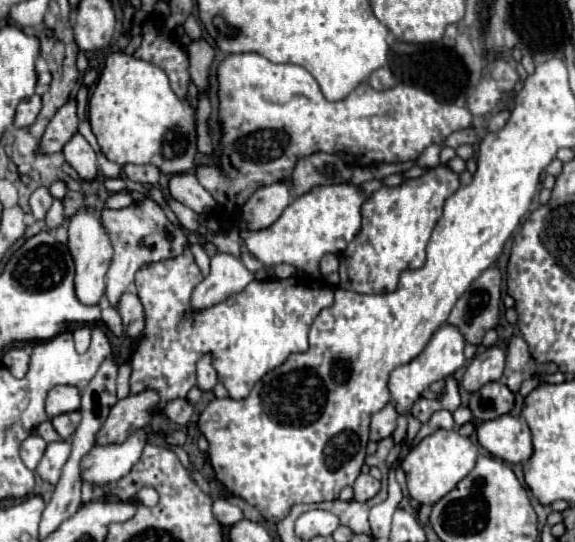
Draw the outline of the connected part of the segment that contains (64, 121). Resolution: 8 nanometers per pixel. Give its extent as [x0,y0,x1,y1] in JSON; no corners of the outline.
[42,97,78,153]

